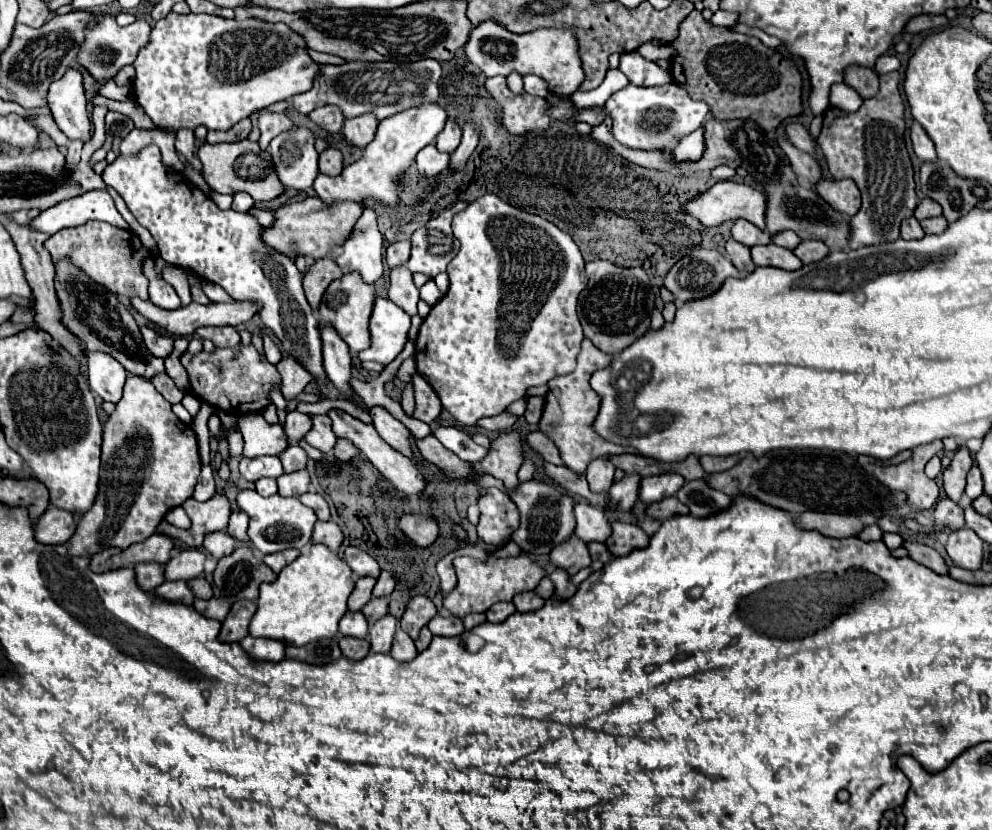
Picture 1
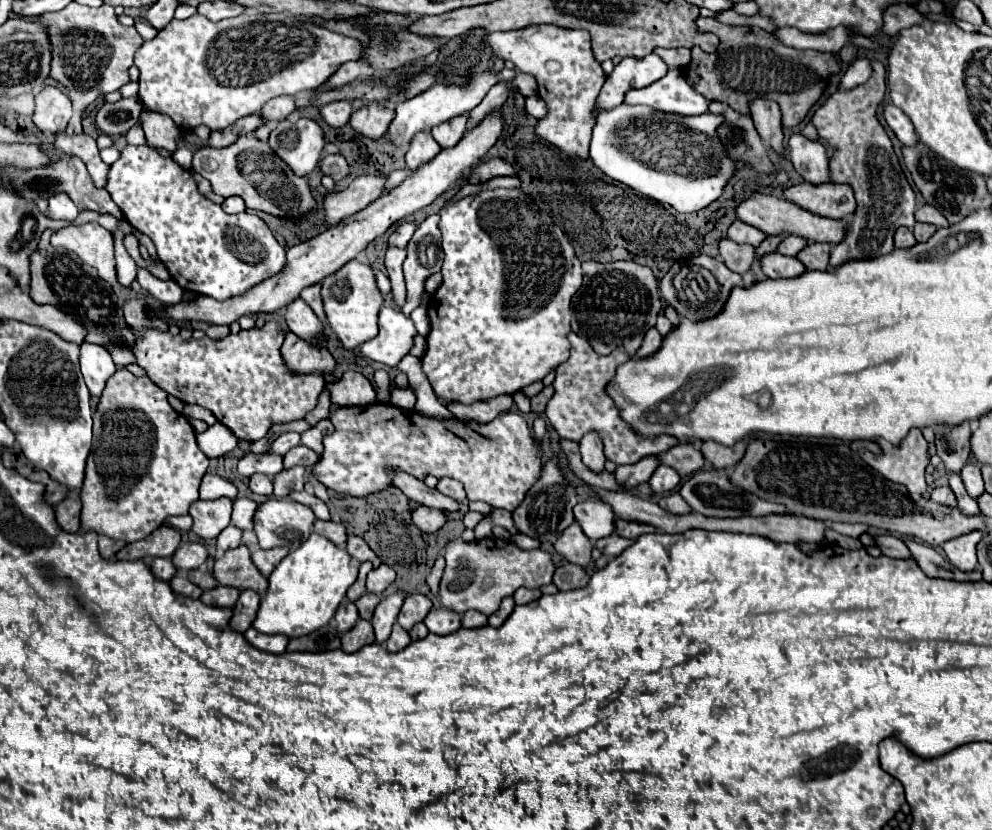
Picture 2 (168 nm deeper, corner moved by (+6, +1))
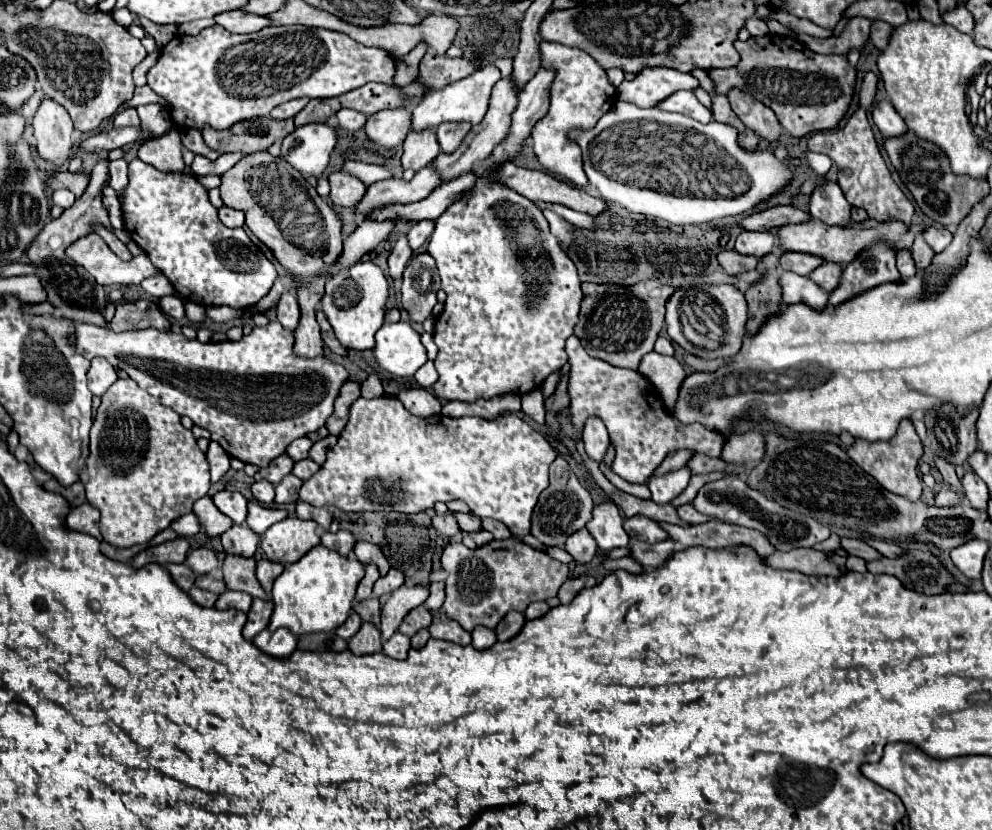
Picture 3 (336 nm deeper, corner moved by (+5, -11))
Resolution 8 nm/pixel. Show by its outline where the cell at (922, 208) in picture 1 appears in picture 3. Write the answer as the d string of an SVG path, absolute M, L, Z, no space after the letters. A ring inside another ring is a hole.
M927 227L927 229L923 231L923 239L927 241L927 245L931 245L931 249L933 249L935 253L939 253L939 251L943 251L943 249L951 243L953 235L951 235L951 231L949 231L949 229L935 229L935 227Z

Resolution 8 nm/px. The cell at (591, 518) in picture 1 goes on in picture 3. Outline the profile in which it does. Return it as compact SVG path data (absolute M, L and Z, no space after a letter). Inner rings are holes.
M607 501L593 507L593 517L587 521L587 531L597 541L601 551L611 551L615 547L627 547L629 535L623 529L623 517L615 503Z

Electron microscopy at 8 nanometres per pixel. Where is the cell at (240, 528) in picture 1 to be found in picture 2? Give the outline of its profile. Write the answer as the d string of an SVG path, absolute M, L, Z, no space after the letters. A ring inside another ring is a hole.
M240 497L234 501L234 511L232 511L232 525L240 527L240 529L252 529L254 525L254 513L258 509L258 503L246 497Z

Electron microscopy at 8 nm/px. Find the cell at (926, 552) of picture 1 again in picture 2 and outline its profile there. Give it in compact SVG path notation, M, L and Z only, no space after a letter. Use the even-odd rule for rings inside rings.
M874 535L874 543L876 543L876 547L880 547L882 555L886 555L886 557L894 557L894 559L910 557L908 547L902 543L902 539L898 539L894 535Z

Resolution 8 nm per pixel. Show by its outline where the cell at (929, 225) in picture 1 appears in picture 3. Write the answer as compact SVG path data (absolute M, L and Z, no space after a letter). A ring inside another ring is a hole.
M921 235L915 237L913 245L911 245L911 253L913 253L913 259L915 259L915 265L917 269L927 269L927 265L933 261L935 257L935 251L923 241Z

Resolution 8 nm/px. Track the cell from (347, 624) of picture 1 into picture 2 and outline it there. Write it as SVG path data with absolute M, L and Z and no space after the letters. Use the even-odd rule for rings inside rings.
M344 599L342 605L338 607L338 613L334 615L334 619L336 619L336 623L338 623L338 631L340 631L340 633L352 629L354 623L358 621L358 609L356 609L356 605L354 605L352 601Z

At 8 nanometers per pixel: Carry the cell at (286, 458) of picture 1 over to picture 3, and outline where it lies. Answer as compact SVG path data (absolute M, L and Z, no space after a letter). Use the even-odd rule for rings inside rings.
M301 459L301 461L297 461L297 463L293 465L293 471L291 471L291 473L305 481L305 479L313 477L317 471L319 471L319 465L317 465L315 461L311 461L311 459Z

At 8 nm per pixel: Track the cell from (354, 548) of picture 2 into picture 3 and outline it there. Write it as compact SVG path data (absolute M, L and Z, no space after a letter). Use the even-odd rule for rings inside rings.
M357 541L353 551L355 551L355 557L357 557L363 565L369 565L369 563L377 565L377 569L379 569L381 575L385 575L385 573L389 571L387 559L383 557L383 553L379 553L379 547L377 547L377 545L371 545L371 543L367 543L367 541Z

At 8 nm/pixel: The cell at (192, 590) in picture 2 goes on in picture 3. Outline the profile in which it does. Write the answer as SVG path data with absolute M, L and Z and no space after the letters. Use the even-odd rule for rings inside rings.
M191 587L191 589L189 589L189 597L191 597L197 605L201 605L201 607L213 607L215 601L217 601L217 597L215 597L213 593L203 591L203 589L199 589L199 587Z

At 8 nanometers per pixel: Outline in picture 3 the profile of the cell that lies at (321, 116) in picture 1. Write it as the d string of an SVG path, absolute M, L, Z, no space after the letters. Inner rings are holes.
M341 109L341 111L337 113L339 127L341 127L343 131L351 131L351 133L359 131L359 129L365 125L365 119L367 119L367 117L365 117L363 113L353 111L353 109Z

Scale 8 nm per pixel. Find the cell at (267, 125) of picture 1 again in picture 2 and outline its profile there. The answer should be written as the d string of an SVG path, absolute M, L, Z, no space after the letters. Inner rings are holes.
M286 95L286 97L274 97L270 103L266 103L266 105L262 107L262 117L264 117L270 125L276 125L276 123L284 121L294 109L296 109L294 97L290 97L290 95Z

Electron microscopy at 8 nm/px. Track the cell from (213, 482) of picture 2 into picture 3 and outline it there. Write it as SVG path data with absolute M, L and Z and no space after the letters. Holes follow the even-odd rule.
M219 491L213 497L215 507L225 513L233 523L241 525L247 515L247 499L241 493L231 493L231 491Z

